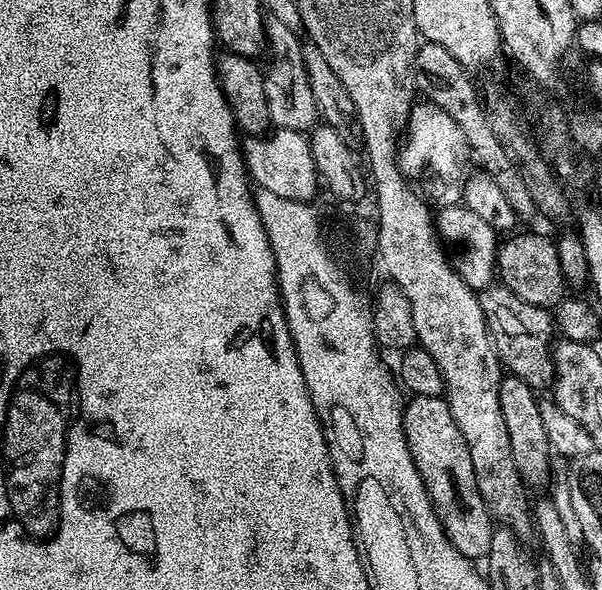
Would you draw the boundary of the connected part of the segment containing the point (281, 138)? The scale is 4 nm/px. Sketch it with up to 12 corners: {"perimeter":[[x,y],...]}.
{"perimeter":[[272,129],[242,143],[256,187],[310,203],[311,140]]}

